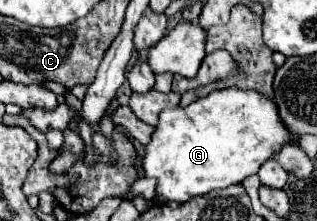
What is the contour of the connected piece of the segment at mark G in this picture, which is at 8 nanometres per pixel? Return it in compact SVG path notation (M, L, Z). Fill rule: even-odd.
M225 88L225 90L215 90L207 98L199 98L185 108L177 106L173 110L163 110L159 114L159 124L155 128L155 134L151 142L145 146L143 172L145 176L159 180L157 196L181 204L193 196L203 196L211 190L243 182L245 178L257 174L261 164L265 164L269 158L281 152L283 146L297 144L297 142L299 138L287 132L287 126L279 116L277 104L271 98L263 96L261 92Z

